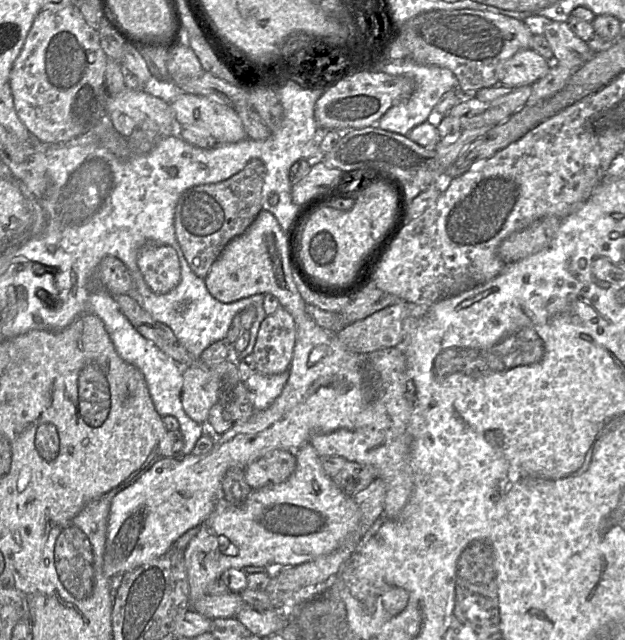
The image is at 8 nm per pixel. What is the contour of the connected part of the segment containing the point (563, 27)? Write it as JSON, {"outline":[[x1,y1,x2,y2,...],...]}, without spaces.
{"outline":[[552,21,544,30,552,51,553,62,579,69,594,55,588,43,577,37,566,22]]}

